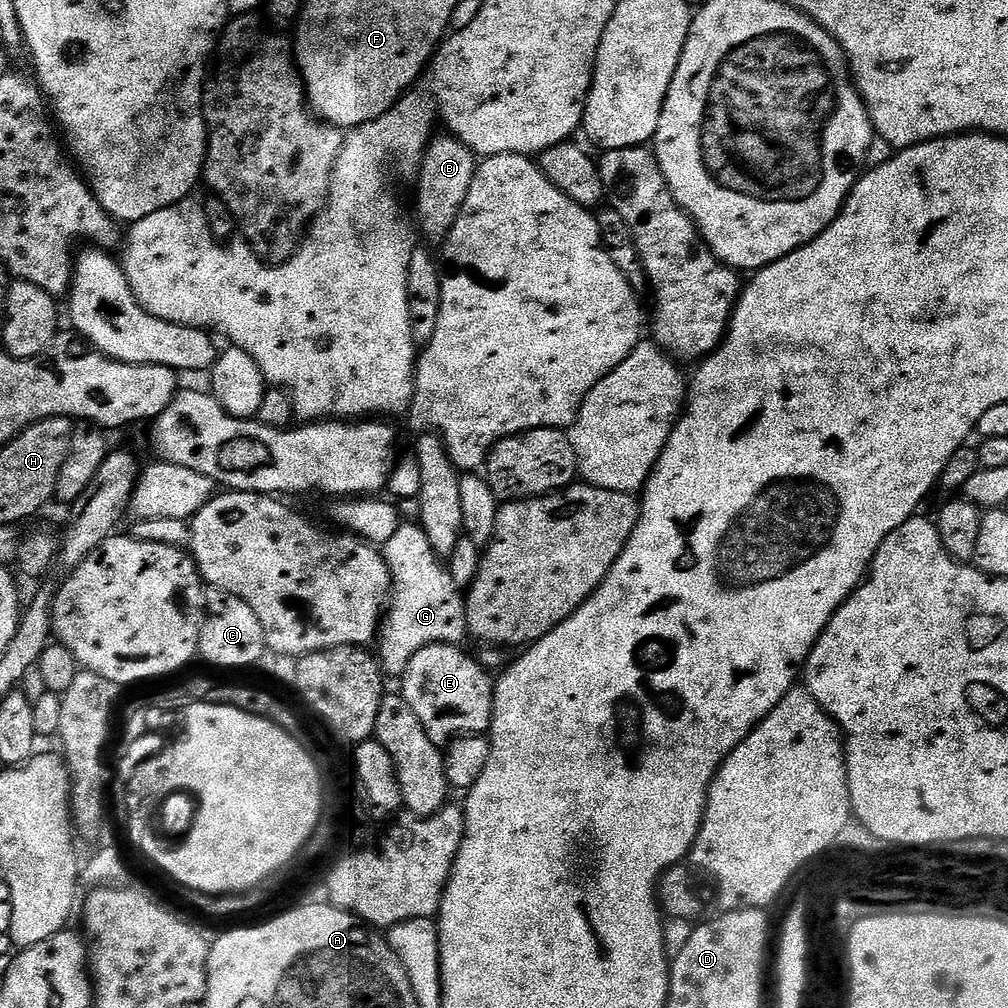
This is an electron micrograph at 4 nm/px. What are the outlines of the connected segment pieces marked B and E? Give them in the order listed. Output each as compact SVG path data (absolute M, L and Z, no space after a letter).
M443 135L429 139L419 161L420 181L416 184L416 216L420 219L420 228L430 239L437 242L443 241L454 226L460 207L466 202L466 194L470 194L470 186L474 182L474 174L478 167L475 152L455 136Z
M431 644L414 658L410 658L410 666L406 666L404 675L399 677L399 695L404 697L406 706L414 710L414 718L422 722L430 742L434 742L436 747L444 750L452 741L459 736L479 736L487 733L492 726L492 693L494 691L494 680L489 669L480 663L475 655L467 656L463 647L455 644Z

